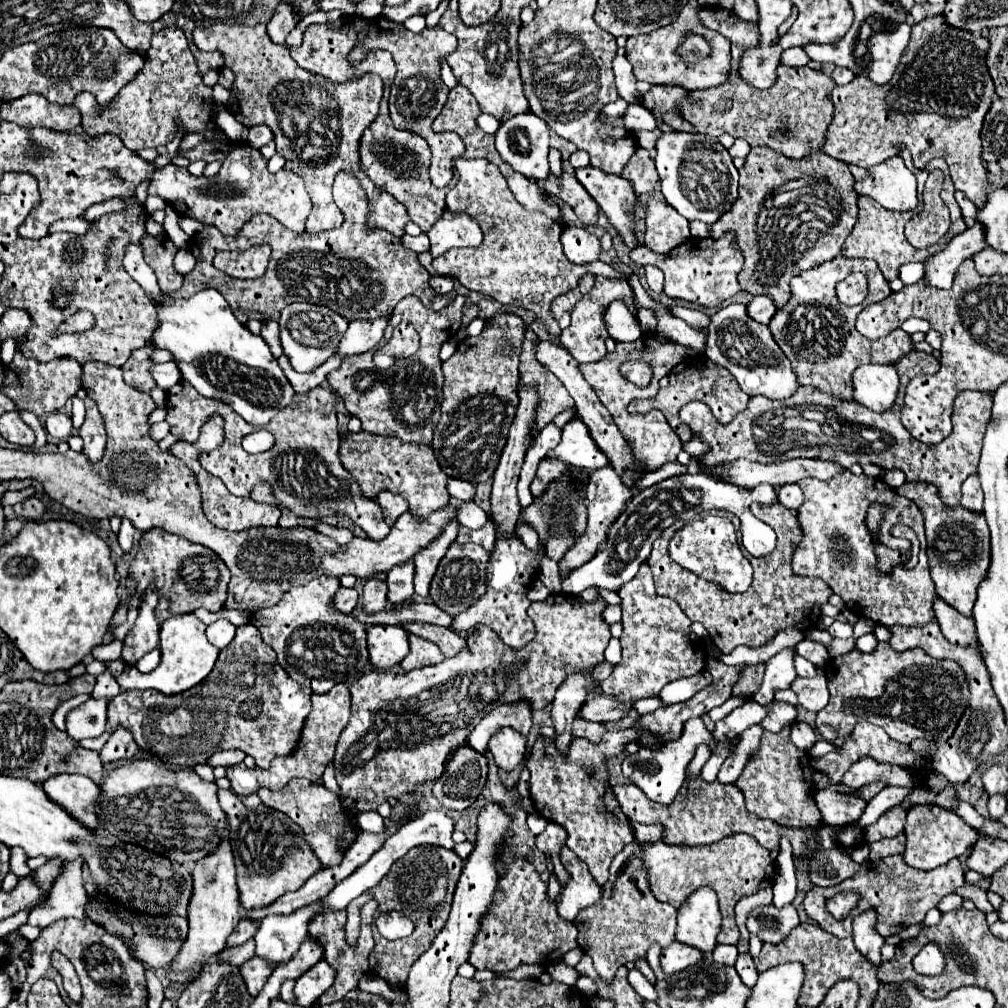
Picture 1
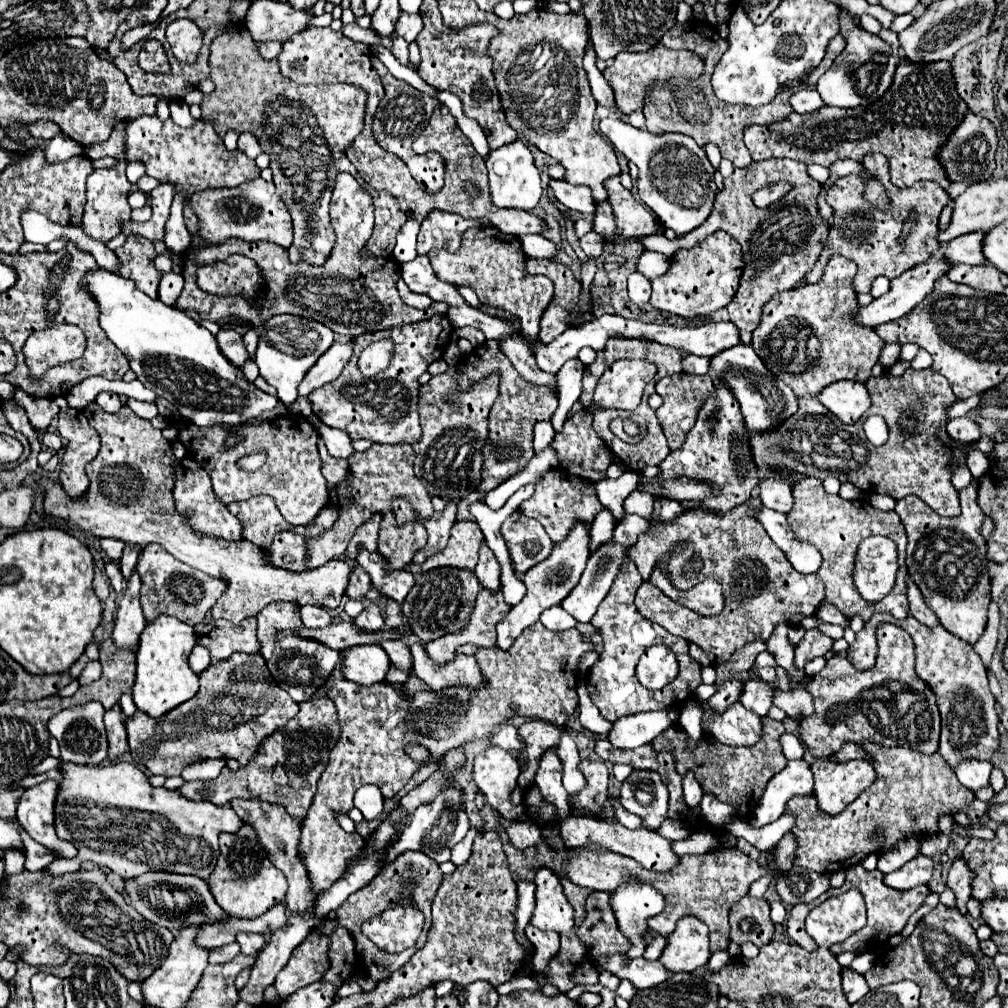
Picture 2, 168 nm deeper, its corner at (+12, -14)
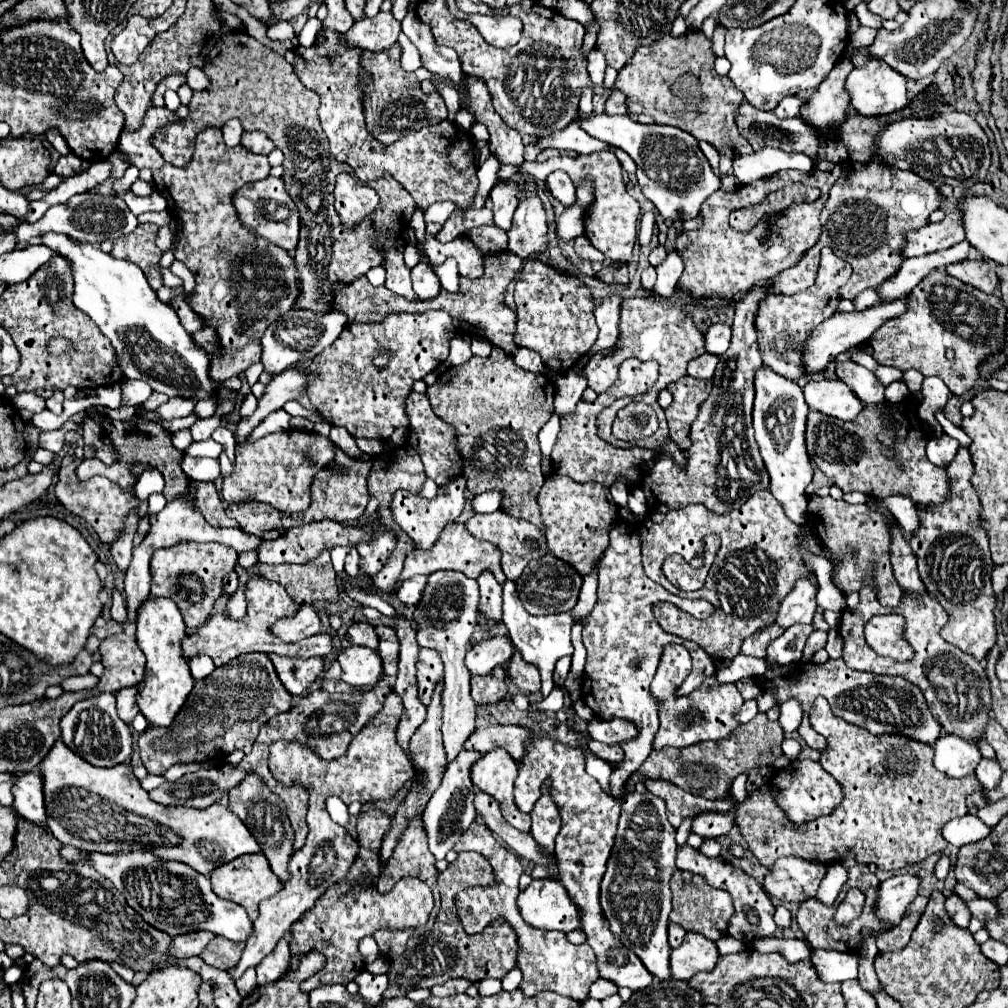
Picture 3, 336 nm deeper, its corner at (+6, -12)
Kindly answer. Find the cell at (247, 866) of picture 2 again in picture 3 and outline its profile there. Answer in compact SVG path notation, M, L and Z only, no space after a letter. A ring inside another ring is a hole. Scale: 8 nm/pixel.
M245 854L245 856L239 856L219 868L215 868L211 872L211 886L219 898L225 898L225 900L231 900L231 902L243 906L251 920L255 920L259 916L259 904L265 898L275 896L283 888L281 880L275 874L271 874L269 862L267 862L267 858L263 858L263 854Z

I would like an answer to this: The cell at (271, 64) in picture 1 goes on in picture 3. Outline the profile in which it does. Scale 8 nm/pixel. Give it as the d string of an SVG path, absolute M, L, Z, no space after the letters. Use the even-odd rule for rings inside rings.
M233 30L219 38L203 66L203 72L211 78L211 86L193 94L189 104L191 114L183 122L159 130L155 136L155 146L163 158L167 158L167 162L183 166L193 156L195 134L207 126L221 128L227 120L239 118L245 130L265 132L285 154L285 190L291 194L301 214L301 234L295 264L303 280L303 290L297 298L297 306L309 308L313 312L327 312L335 282L349 282L383 264L383 248L377 246L377 232L389 230L399 236L407 228L415 210L411 194L389 174L381 176L370 183L370 187L380 196L379 208L369 216L373 222L363 222L357 230L347 230L341 226L333 208L333 186L337 174L347 172L355 175L348 164L335 162L329 156L327 136L319 126L319 94L299 82L285 56L273 52L255 38Z

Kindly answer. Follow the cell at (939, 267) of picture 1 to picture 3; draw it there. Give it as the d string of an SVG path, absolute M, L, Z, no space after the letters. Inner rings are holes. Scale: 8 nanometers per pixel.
M907 296L897 298L895 302L879 302L871 308L865 310L853 310L853 312L839 312L831 318L827 318L825 322L821 322L811 336L803 342L803 362L809 374L817 374L819 370L823 370L827 366L827 362L831 362L837 354L849 350L851 346L859 346L863 342L867 342L871 338L871 334L883 326L883 322L897 318L903 314L903 310L907 310Z

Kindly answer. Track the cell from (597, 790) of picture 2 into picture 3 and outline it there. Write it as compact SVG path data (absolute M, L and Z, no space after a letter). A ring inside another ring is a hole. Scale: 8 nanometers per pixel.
M535 736L531 742L527 742L527 754L519 766L519 778L515 780L515 804L523 812L533 810L541 794L541 784L549 776L553 778L553 800L559 806L563 820L555 840L559 876L565 890L583 914L583 932L587 936L587 944L595 950L599 974L617 986L627 986L631 990L647 988L655 978L631 950L625 946L611 946L611 930L607 928L599 906L599 884L615 842L615 826L621 814L621 804L619 800L607 796L599 782L585 772L585 754L579 748L565 746L555 738Z

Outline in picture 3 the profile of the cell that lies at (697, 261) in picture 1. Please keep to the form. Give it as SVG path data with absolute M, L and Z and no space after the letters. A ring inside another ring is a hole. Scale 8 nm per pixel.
M817 162L809 174L811 176L817 174L815 180L821 190L821 198L813 204L793 204L789 210L783 210L783 212L767 218L765 222L759 222L757 228L749 234L735 232L729 226L729 222L727 222L729 212L735 208L751 206L751 202L755 202L755 198L765 200L771 192L775 192L787 184L793 184L797 180L807 180L805 174L801 176L799 170L783 170L779 174L761 178L759 182L751 182L747 186L741 186L735 192L717 190L711 198L707 198L707 202L701 208L703 228L683 232L677 236L675 250L685 264L685 270L683 270L683 276L679 278L677 288L687 292L693 300L719 296L723 300L735 302L735 298L743 296L757 282L769 280L769 278L777 276L779 272L787 270L789 266L797 264L801 260L801 254L807 252L811 246L815 246L815 242L819 240L821 208L829 196L831 186L841 176L841 170L843 170L841 164Z

